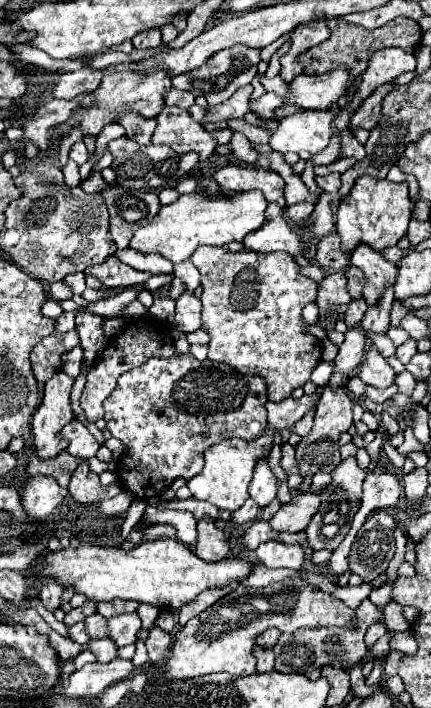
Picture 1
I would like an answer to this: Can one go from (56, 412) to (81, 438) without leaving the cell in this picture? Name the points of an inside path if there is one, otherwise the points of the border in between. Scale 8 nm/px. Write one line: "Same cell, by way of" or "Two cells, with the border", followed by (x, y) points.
Two cells, with the border (66, 450), (67, 442), (61, 440), (61, 438), (59, 438), (57, 434), (68, 423), (71, 423), (73, 419)

